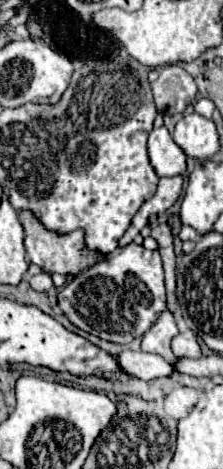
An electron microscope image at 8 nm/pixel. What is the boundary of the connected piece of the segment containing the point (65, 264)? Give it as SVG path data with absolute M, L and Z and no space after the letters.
M20 212L20 222L22 222L24 230L26 230L26 238L24 238L26 258L30 262L38 264L48 274L76 276L76 274L88 270L90 266L94 266L96 262L106 258L106 256L102 256L102 252L90 252L86 248L86 234L82 232L82 228L78 228L74 232L68 232L66 236L58 236L56 232L50 232L32 212Z

